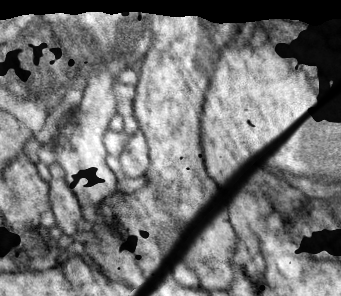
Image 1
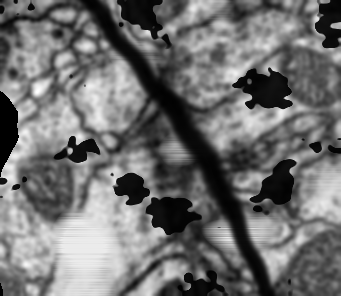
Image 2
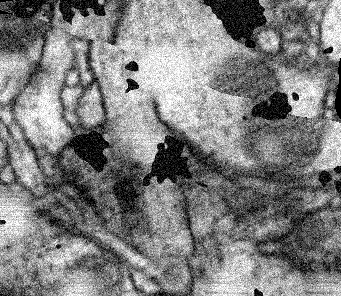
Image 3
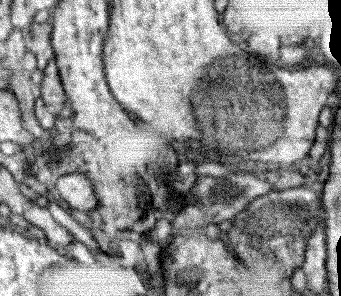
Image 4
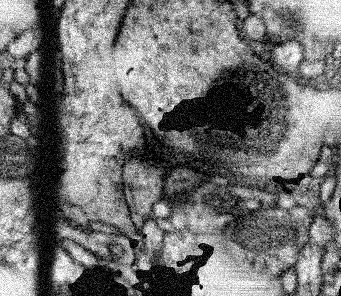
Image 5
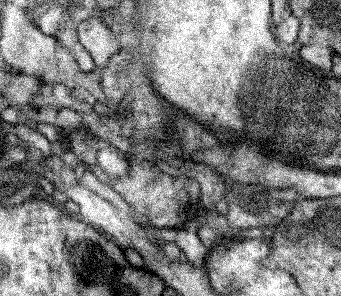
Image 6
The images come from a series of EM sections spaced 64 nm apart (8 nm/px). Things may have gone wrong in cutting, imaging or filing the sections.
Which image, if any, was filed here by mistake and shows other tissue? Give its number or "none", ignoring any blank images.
2

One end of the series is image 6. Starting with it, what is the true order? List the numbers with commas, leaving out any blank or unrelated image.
6, 4, 5, 3, 1

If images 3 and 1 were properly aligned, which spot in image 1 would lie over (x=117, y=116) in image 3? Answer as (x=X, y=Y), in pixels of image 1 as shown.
(x=163, y=168)

